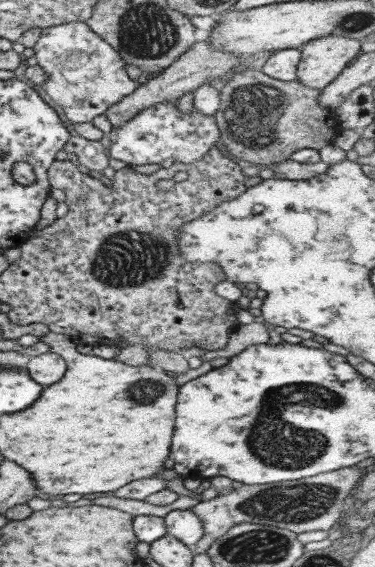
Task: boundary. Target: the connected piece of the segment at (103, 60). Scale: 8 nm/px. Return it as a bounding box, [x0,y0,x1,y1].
[34,22,146,124]

